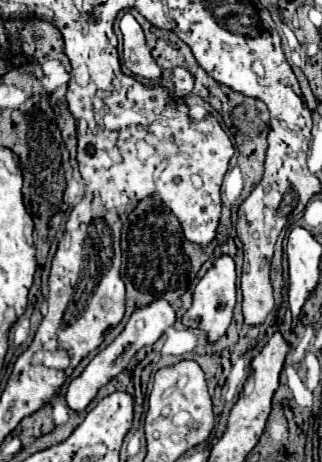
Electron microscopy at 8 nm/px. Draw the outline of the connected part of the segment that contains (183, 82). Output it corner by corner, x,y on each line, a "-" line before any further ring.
177,67
173,73
173,81
175,81
175,95
177,97
185,97
191,93
193,87
193,77
191,71
185,67

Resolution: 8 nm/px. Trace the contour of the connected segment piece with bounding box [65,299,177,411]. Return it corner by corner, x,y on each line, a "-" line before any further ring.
157,299
157,301
153,301
151,305
147,305
147,307
143,307
143,309
137,309
137,311
129,317
125,329
115,337
115,341
113,341
111,345
107,345
103,351
99,351
99,353
91,359
91,363
87,365
87,369
85,369
77,379
73,379
73,381
69,383
67,393
65,393
67,405
69,405
73,411
83,411
83,409
93,401
93,397
97,395
97,391
99,391
103,385
107,385
113,377
117,377
117,375
127,367
127,363
131,361
131,357
133,357
141,347
153,345
175,321
177,321
175,309
173,309
165,299

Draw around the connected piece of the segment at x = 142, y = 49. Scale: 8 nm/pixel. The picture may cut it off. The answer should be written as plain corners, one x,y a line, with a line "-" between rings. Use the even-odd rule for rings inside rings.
125,13
121,19
121,33
123,33
123,63
125,67
141,77
155,79
155,61
153,55
149,53
149,47
145,43
145,35
141,25
131,13

